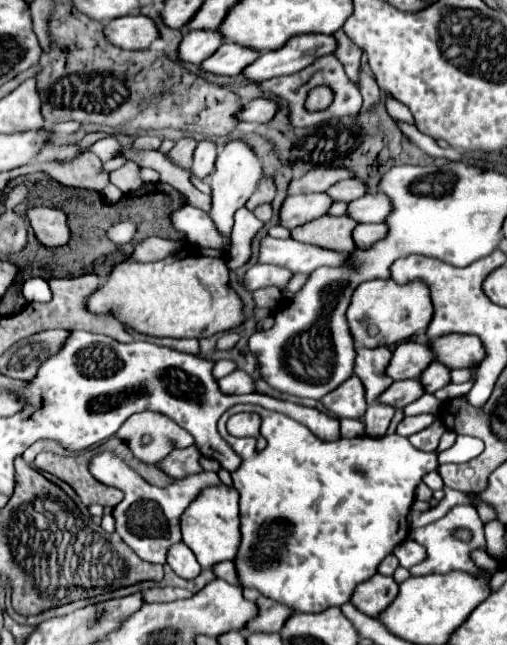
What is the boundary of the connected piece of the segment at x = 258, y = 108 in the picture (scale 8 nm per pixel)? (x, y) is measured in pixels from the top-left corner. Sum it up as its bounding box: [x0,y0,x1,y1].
[236,98,276,124]

